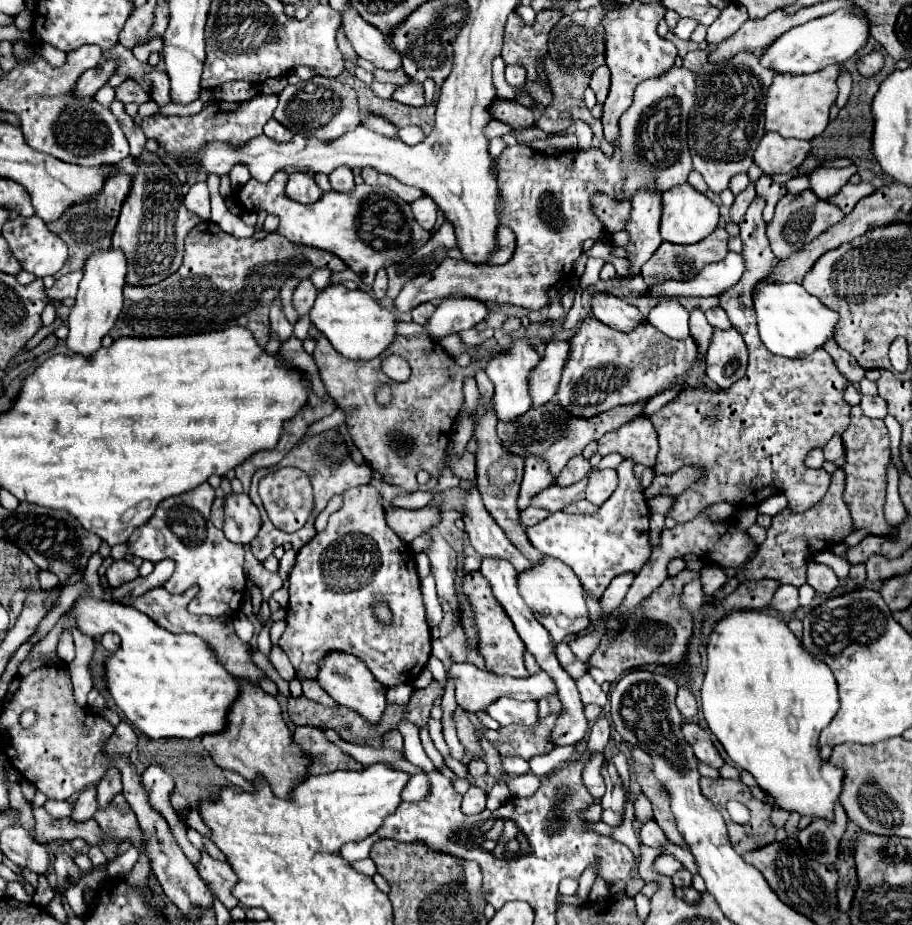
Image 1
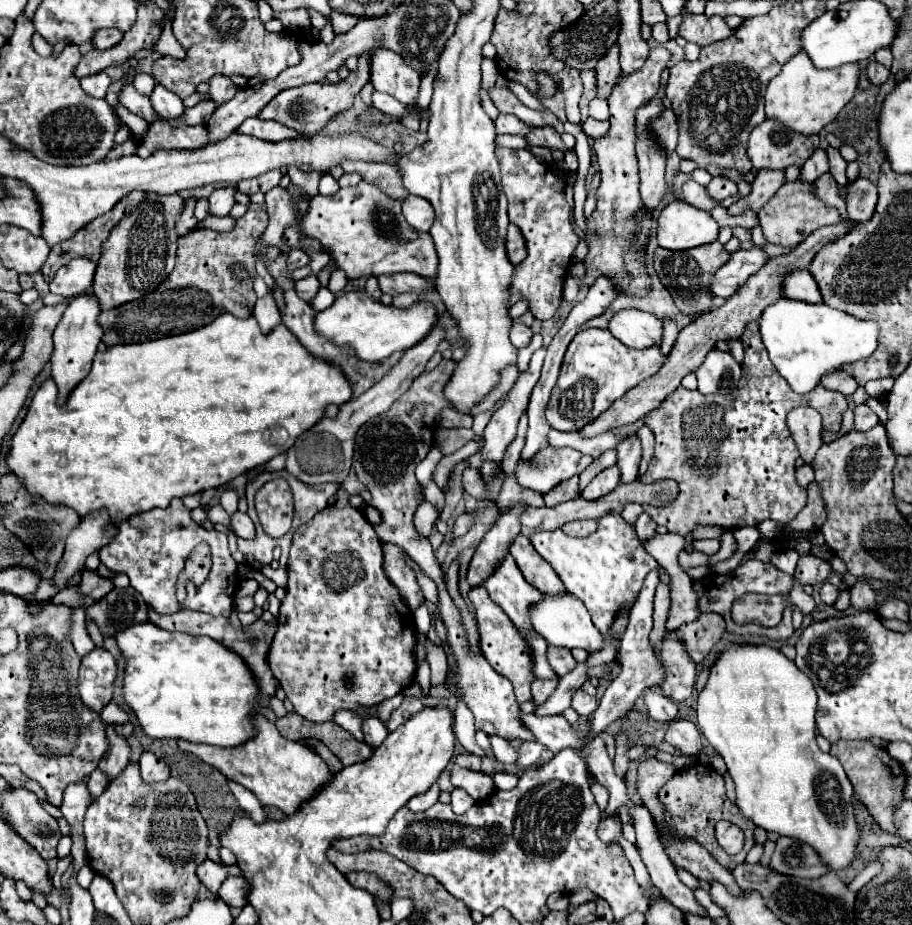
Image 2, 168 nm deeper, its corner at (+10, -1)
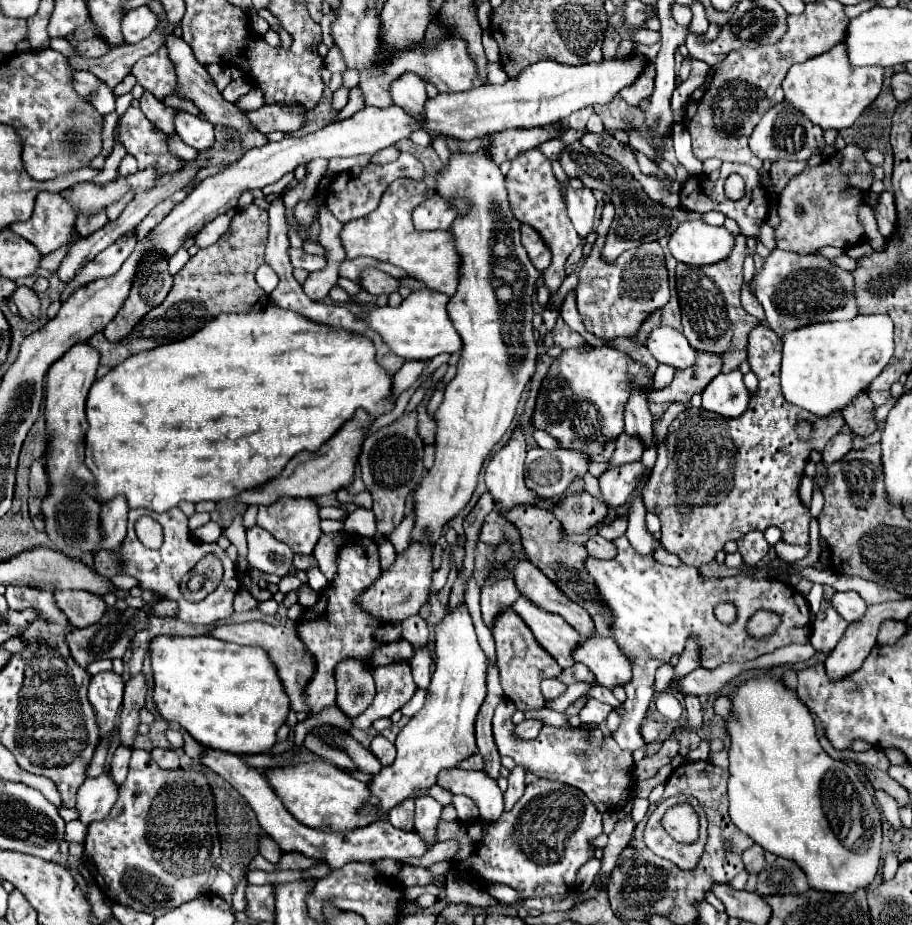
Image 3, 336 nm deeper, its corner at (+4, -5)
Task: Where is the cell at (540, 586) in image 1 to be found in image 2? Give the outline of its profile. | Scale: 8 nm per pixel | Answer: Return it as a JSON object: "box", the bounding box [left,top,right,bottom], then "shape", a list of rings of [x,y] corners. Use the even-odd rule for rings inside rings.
{"box":[529,591,601,653],"shape":[[[567,591],[561,593],[561,597],[549,597],[549,593],[543,593],[541,601],[533,603],[529,607],[529,619],[535,627],[535,631],[541,633],[549,645],[559,645],[559,647],[567,647],[567,649],[581,647],[589,653],[601,649],[601,633],[591,623],[591,617],[587,613],[585,605],[581,605],[581,601],[577,601],[577,597],[573,597]]]}

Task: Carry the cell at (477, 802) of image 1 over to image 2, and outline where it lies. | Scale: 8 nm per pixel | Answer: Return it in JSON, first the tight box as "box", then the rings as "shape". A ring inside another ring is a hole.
{"box":[451,789,473,813],"shape":[[[453,789],[451,791],[451,807],[455,813],[465,813],[473,805],[473,797],[469,797],[463,789]]]}

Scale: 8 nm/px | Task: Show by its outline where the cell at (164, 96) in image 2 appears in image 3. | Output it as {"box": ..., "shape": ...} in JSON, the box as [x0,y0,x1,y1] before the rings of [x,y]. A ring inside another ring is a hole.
{"box":[175,111,215,151],"shape":[[[179,111],[175,115],[175,129],[177,129],[177,135],[197,151],[211,149],[211,145],[215,143],[213,125],[187,111]]]}

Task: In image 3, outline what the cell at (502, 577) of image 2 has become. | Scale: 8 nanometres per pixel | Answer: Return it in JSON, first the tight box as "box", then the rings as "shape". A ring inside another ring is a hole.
{"box":[513,597,583,667],"shape":[[[519,597],[519,601],[513,605],[513,611],[519,613],[519,617],[529,625],[529,629],[535,633],[535,639],[543,649],[551,653],[551,657],[563,667],[575,665],[573,651],[583,637],[563,621],[563,617],[557,617],[553,613],[541,611],[539,607],[531,605],[525,597]]]}

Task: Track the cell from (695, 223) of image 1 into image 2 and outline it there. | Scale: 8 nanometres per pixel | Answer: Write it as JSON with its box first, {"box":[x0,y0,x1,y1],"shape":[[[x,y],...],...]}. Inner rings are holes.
{"box":[657,201,719,251],"shape":[[[669,201],[657,217],[657,243],[671,251],[691,249],[717,239],[719,225],[707,213],[685,201]]]}

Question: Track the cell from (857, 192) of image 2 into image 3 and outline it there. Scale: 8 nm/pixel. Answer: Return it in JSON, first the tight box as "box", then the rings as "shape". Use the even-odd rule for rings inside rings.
{"box":[875,193,895,239],"shape":[[[883,193],[879,199],[879,205],[875,209],[875,217],[879,223],[879,231],[885,239],[891,237],[891,233],[895,233],[895,197],[893,193]]]}

